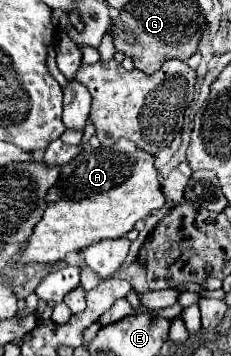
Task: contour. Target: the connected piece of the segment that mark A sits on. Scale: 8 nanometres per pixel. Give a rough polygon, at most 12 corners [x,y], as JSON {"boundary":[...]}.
{"boundary":[[85,147],[17,267],[123,237],[165,197],[153,155]]}

